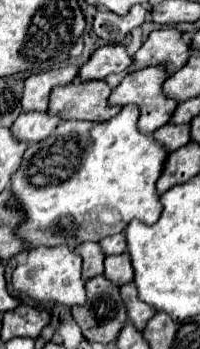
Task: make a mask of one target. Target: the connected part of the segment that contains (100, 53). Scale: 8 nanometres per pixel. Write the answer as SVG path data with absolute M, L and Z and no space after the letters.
M105 45L99 47L89 61L79 69L77 79L81 81L95 81L105 79L109 73L127 71L131 67L131 55L125 53L123 45Z

